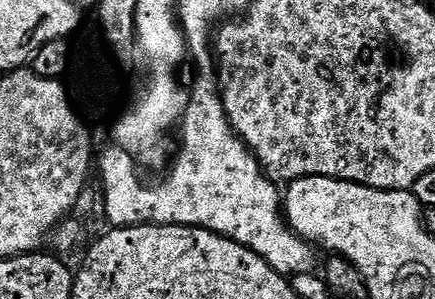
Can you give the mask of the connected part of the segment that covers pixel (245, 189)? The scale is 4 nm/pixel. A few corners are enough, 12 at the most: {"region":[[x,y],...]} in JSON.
{"region":[[215,60],[152,188],[99,152],[113,228],[202,227],[279,275],[317,270],[277,184],[228,123]]}

